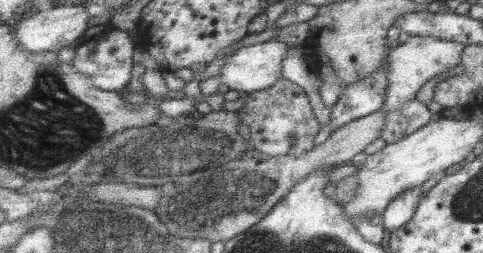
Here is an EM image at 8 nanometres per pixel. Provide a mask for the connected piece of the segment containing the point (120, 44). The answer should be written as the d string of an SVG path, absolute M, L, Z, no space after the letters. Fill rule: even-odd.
M111 30L109 36L99 40L97 44L90 41L87 44L79 45L73 64L80 74L92 80L93 86L119 93L125 90L125 87L131 82L133 66L136 66L135 60L133 60L136 44L129 30Z

